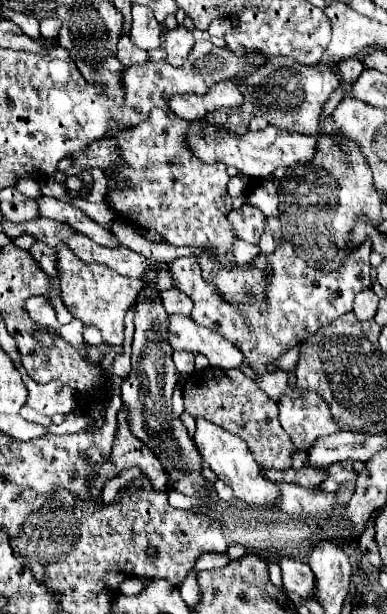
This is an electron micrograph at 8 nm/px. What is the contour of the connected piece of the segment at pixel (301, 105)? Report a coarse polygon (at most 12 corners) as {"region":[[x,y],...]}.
{"region":[[276,57],[238,81],[244,103],[206,119],[232,133],[260,113],[316,135],[340,75]]}

